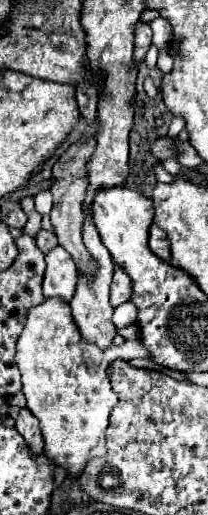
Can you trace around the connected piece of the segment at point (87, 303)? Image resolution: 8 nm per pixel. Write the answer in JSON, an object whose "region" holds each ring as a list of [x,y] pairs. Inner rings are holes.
{"region":[[[87,212],[87,220],[83,224],[83,242],[87,246],[87,250],[91,252],[91,256],[99,262],[99,270],[95,274],[93,280],[87,280],[83,276],[79,276],[79,282],[77,282],[77,292],[75,296],[71,298],[71,312],[73,312],[73,320],[77,324],[77,328],[81,330],[83,338],[91,344],[95,344],[97,348],[101,350],[107,350],[111,344],[113,344],[113,338],[117,336],[117,330],[111,322],[111,316],[113,316],[113,306],[109,304],[109,284],[111,284],[111,276],[113,276],[113,258],[109,254],[109,250],[103,246],[95,226],[93,226],[93,220],[91,220],[91,212]]]}

